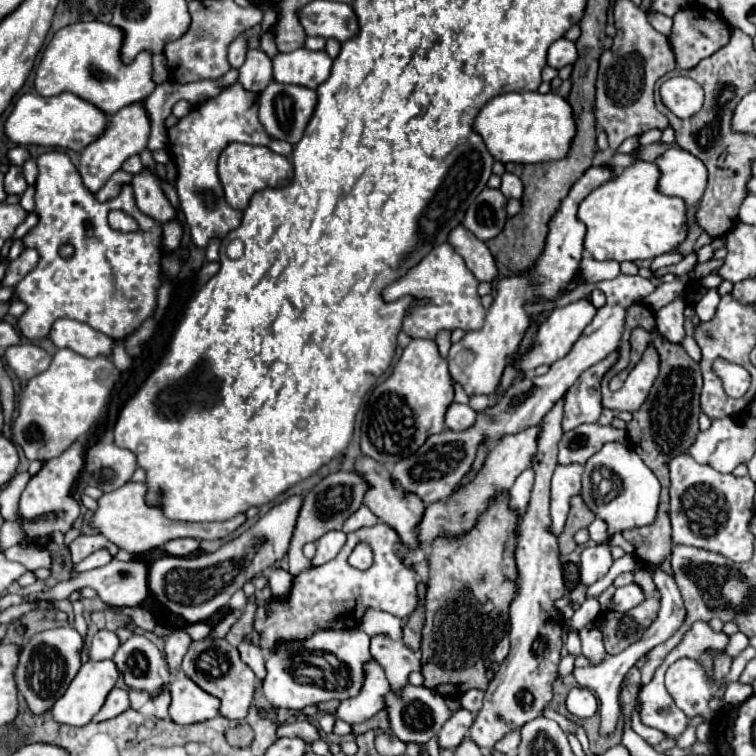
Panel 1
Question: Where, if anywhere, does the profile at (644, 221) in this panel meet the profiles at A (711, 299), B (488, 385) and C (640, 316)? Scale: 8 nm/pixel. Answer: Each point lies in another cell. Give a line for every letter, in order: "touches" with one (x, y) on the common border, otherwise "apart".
A: apart
B: touches (581, 202)
C: apart

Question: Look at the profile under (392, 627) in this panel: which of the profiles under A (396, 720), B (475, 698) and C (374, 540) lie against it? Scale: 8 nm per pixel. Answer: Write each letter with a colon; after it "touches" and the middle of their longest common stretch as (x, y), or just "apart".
A: apart
B: apart
C: touches (381, 611)

